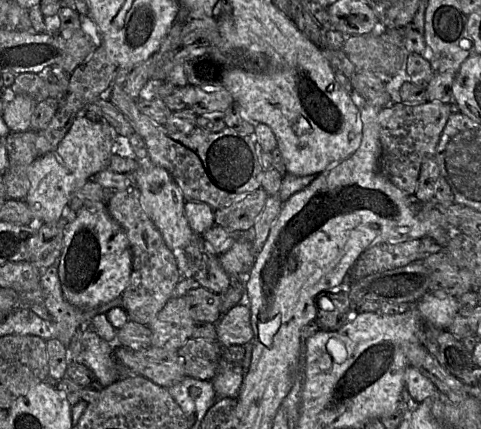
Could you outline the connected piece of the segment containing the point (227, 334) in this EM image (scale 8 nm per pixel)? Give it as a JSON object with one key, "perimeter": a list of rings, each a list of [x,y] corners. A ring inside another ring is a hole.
{"perimeter":[[[238,304],[224,313],[216,323],[216,333],[222,347],[251,342],[254,333],[249,306]]]}

